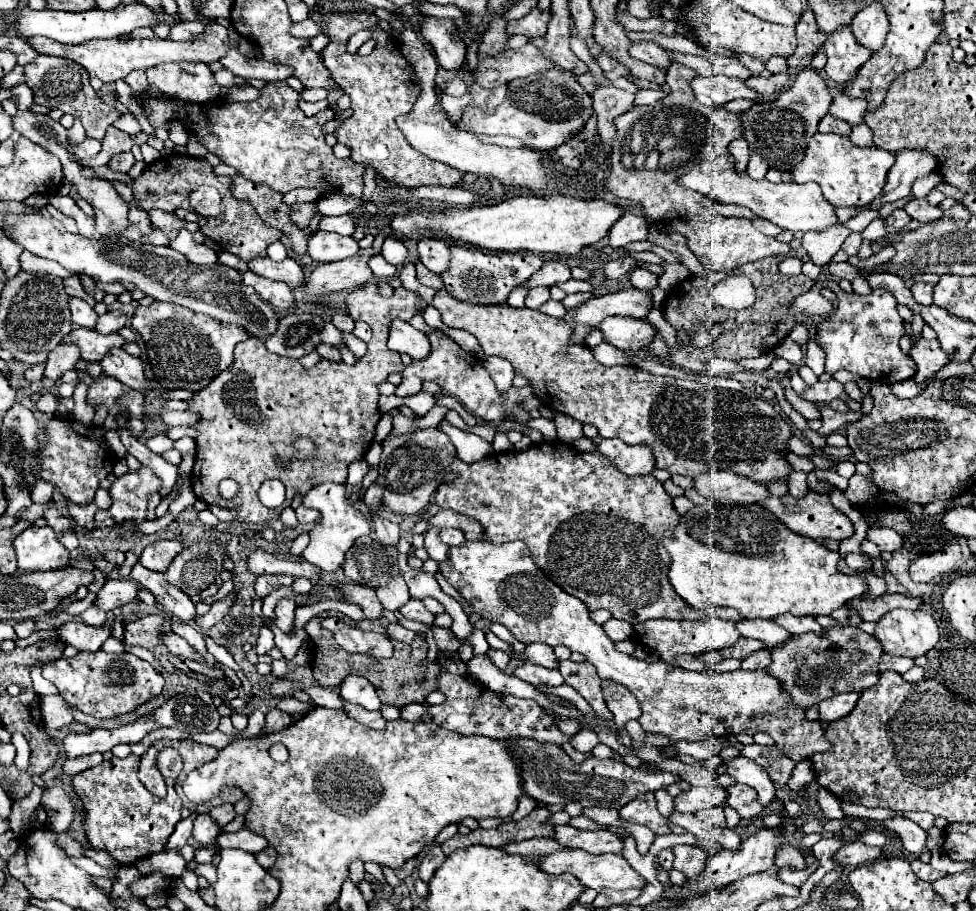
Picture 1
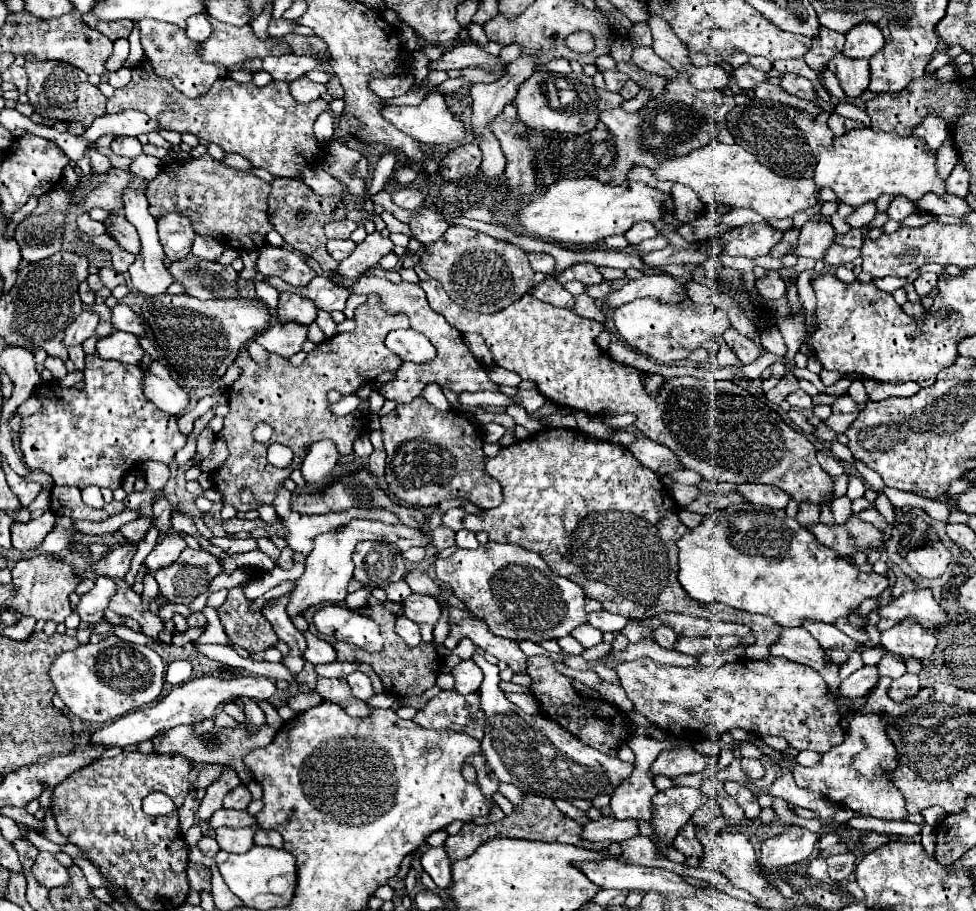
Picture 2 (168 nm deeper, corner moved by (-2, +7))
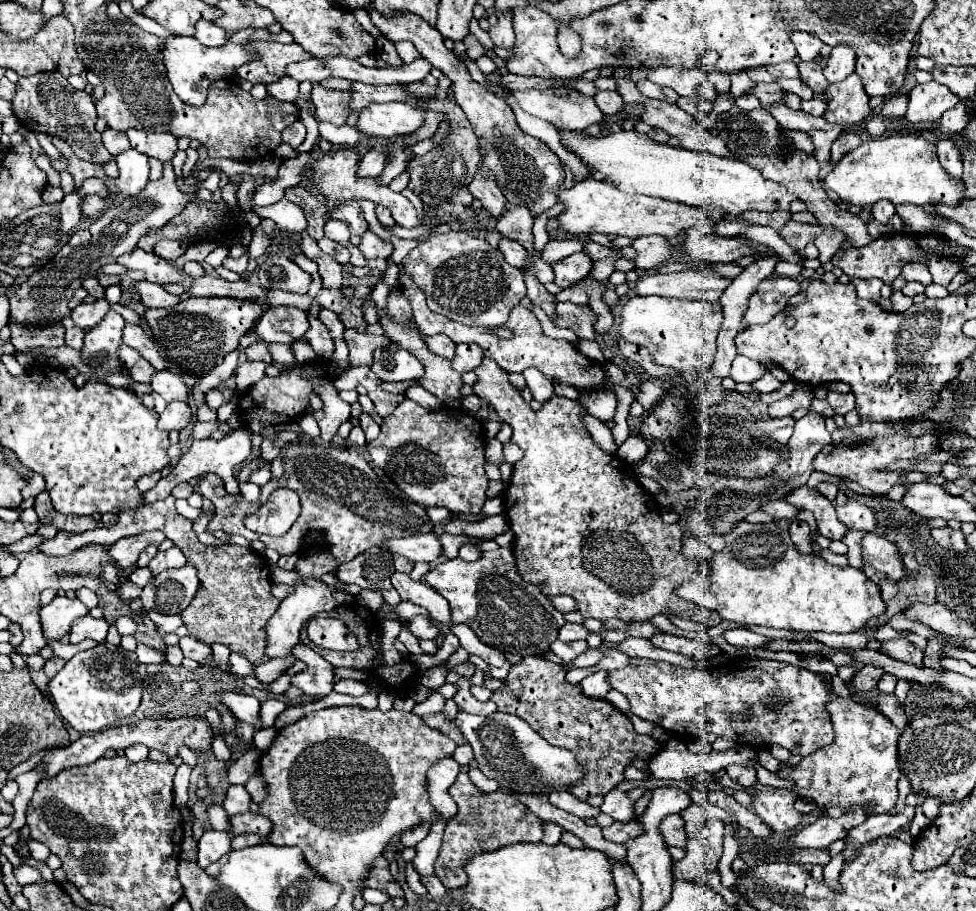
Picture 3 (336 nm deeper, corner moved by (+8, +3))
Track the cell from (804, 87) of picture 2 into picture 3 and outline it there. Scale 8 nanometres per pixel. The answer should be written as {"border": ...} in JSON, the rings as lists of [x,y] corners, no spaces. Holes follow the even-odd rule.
{"border":[[[814,97],[810,101],[802,101],[802,111],[810,113],[810,115],[816,115],[816,117],[822,117],[824,111],[826,111],[826,103],[820,97]]]}

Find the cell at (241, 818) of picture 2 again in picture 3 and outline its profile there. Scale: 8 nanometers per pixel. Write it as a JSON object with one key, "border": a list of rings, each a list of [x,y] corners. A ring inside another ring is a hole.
{"border":[[[242,813],[230,817],[230,833],[232,835],[242,835],[242,833],[258,833],[266,837],[270,833],[272,823],[260,815],[260,813]]]}

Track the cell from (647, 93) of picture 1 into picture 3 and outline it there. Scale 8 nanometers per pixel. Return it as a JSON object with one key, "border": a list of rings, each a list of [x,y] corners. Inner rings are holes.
{"border":[[[558,85],[558,87],[548,87],[544,91],[540,89],[528,89],[528,91],[512,91],[514,99],[518,101],[518,105],[522,107],[522,111],[526,111],[532,117],[540,117],[546,119],[552,125],[558,125],[558,129],[568,129],[568,131],[584,131],[594,123],[600,123],[604,113],[600,111],[600,107],[596,107],[592,97],[580,95],[580,91],[572,91],[572,87],[566,85]]]}

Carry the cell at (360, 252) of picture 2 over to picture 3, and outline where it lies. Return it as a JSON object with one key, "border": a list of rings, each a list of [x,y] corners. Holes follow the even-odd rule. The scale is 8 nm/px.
{"border":[[[366,231],[362,235],[362,243],[358,245],[358,249],[366,259],[388,259],[392,255],[392,243],[382,241],[372,231]]]}

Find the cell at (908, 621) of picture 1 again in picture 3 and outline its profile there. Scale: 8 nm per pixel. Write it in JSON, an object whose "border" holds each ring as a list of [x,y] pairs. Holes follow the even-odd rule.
{"border":[[[906,639],[884,641],[882,643],[882,653],[890,655],[892,659],[906,661],[906,663],[916,663],[916,665],[920,665],[922,657],[924,657],[924,653],[916,645],[912,645],[910,641],[906,641]]]}

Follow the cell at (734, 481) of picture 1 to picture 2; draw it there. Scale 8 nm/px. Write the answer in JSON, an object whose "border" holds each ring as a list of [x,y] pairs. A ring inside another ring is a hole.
{"border":[[[744,483],[738,485],[738,491],[750,499],[750,503],[760,505],[760,507],[770,507],[770,509],[786,509],[790,495],[786,495],[782,489],[778,487],[770,487],[770,485],[754,485],[754,483]]]}

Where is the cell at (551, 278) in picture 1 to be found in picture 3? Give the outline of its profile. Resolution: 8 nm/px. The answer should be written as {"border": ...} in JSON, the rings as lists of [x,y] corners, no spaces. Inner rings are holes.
{"border":[[[502,237],[498,247],[500,247],[500,251],[502,251],[504,259],[506,259],[506,261],[508,261],[512,267],[524,267],[526,257],[528,257],[528,251],[526,251],[526,249],[524,249],[520,243],[510,241],[510,239]]]}

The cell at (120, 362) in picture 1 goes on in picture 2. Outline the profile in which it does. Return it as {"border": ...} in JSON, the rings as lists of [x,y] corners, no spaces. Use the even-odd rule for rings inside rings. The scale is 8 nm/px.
{"border":[[[152,363],[148,371],[144,371],[144,391],[146,397],[164,413],[178,417],[190,405],[188,391],[182,389],[170,371],[162,363]]]}

